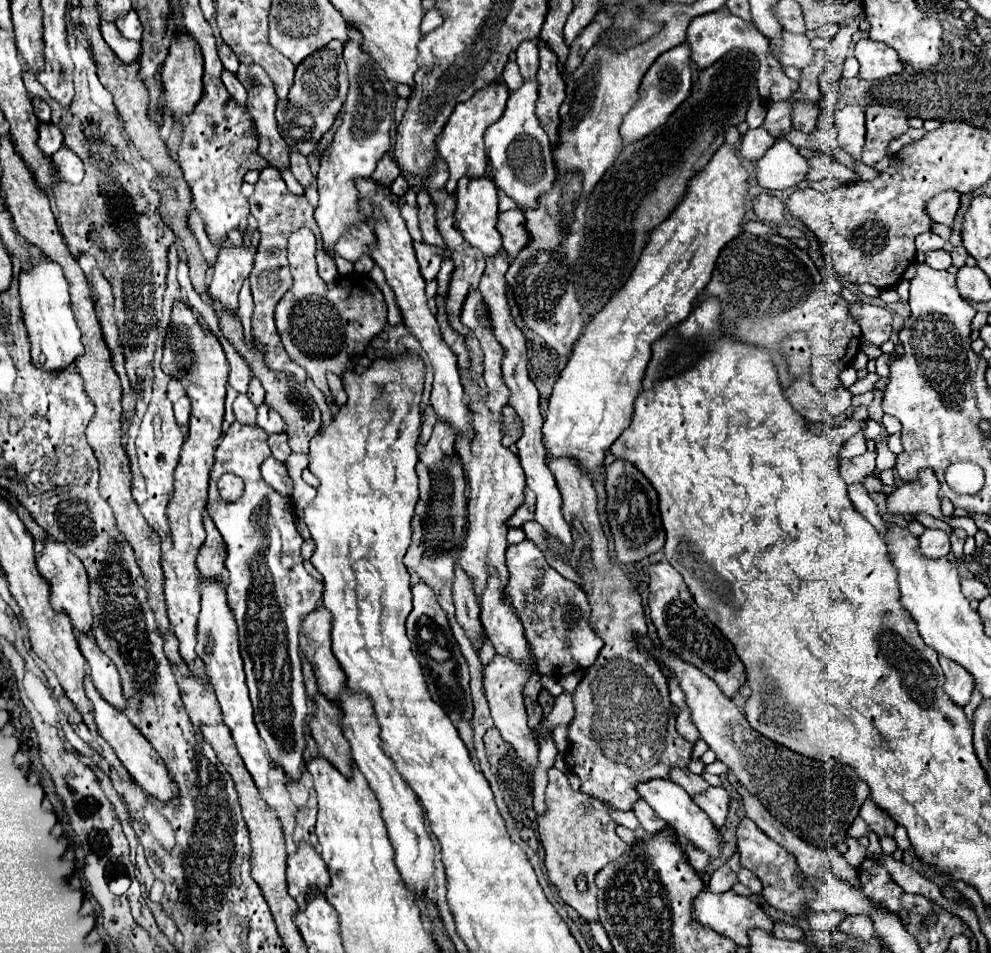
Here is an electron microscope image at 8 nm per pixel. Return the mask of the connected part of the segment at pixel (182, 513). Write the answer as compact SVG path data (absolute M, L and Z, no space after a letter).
M175 302L171 326L165 338L165 352L161 360L161 368L165 374L179 378L183 388L187 388L187 396L191 400L191 430L181 448L181 460L175 470L175 494L167 506L173 550L167 552L161 560L165 572L165 602L167 602L167 616L173 624L173 632L179 640L181 658L187 662L189 670L197 678L205 676L205 664L197 656L197 612L201 600L201 582L197 570L197 554L205 540L203 528L203 512L207 504L207 484L209 474L213 470L217 440L221 438L221 424L225 412L225 384L229 374L229 364L225 360L225 352L219 340L211 334L205 334L197 318L193 316L191 308L183 302Z

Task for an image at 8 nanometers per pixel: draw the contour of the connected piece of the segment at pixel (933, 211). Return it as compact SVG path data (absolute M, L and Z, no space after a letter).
M941 192L937 194L933 200L929 200L929 216L933 218L933 222L937 224L945 224L945 226L953 226L955 224L955 216L957 216L957 210L961 206L961 194L959 192Z

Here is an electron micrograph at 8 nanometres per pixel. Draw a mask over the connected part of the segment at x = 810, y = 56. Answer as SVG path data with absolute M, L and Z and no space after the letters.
M783 30L783 54L781 54L781 64L783 66L795 66L795 62L803 62L805 68L813 64L815 60L815 50L811 48L811 40L801 34L791 34Z

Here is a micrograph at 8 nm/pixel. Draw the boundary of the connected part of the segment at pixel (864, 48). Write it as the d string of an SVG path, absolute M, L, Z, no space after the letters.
M869 38L857 42L855 58L861 64L859 76L863 80L885 80L903 70L903 62L891 46L883 42L873 42Z

